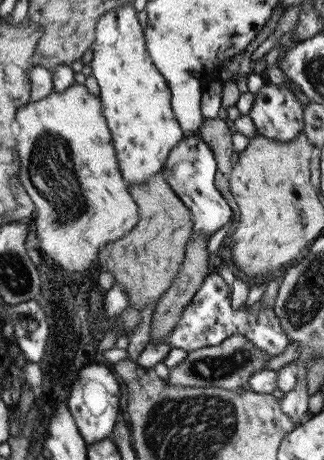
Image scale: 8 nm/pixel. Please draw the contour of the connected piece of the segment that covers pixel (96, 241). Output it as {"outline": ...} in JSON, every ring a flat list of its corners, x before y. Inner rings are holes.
{"outline":[[77,82,72,83,65,91,53,90,43,99,30,102,18,110,20,132,16,148,22,160,20,180,36,207,36,222,31,222,31,226,36,228,36,241,42,244,40,253,48,256,59,269,74,276,77,273,80,276,88,275,86,271,99,260,101,248,126,236,140,217,128,182,120,172,112,135,102,110,100,97,91,94,85,85]]}

